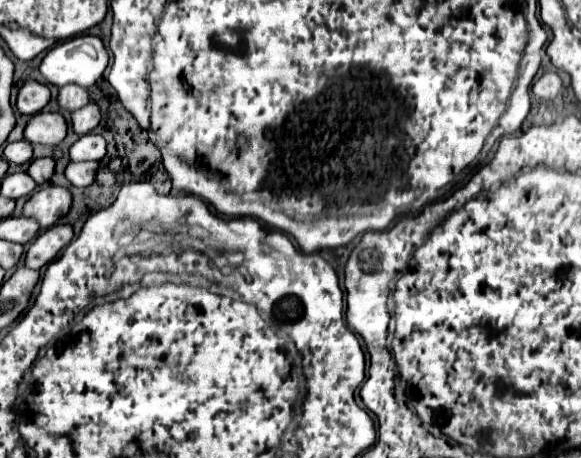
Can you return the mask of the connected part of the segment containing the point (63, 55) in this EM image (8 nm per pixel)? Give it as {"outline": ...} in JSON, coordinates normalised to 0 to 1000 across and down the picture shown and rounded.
{"outline":[[[138,76],[138,81],[124,81],[117,90],[90,103],[69,138],[69,159],[79,172],[79,181],[86,181],[86,186],[110,190],[110,186],[127,181],[127,186],[151,194],[172,172],[182,142],[186,142],[186,116],[179,107],[179,94],[162,76]]]}

